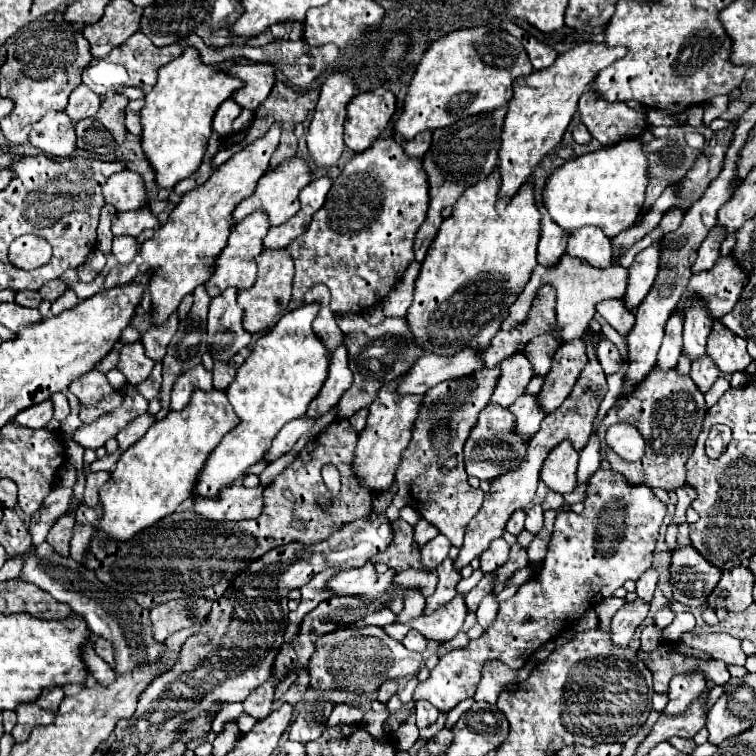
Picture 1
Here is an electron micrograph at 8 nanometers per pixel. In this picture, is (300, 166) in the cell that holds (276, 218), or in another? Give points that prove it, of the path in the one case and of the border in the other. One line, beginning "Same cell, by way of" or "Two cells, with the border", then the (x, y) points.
Same cell, by way of (276, 207)

